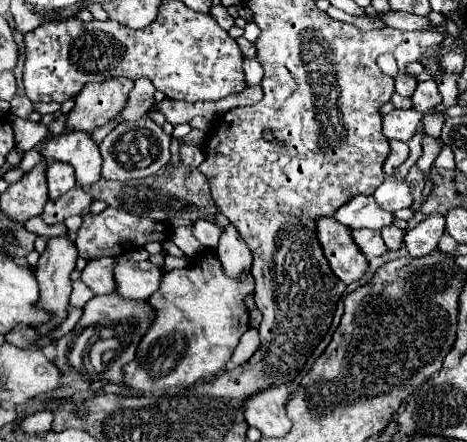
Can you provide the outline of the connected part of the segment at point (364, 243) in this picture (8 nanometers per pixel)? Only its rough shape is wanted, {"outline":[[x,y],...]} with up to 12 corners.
{"outline":[[355,229],[353,239],[367,259],[389,249],[381,231]]}

